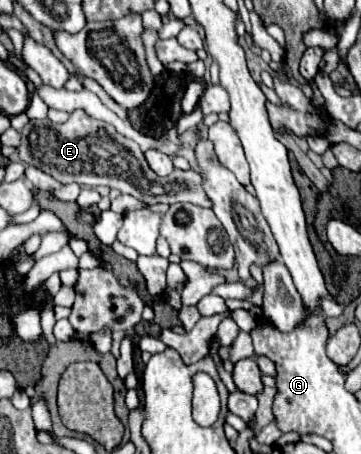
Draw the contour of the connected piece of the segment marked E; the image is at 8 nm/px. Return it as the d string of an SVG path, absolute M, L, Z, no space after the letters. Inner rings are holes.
M73 110L63 124L55 124L49 118L29 120L21 130L21 144L17 150L21 162L47 172L61 184L77 182L81 186L109 186L147 204L193 202L197 206L209 206L209 196L205 196L205 190L201 188L197 170L175 168L169 176L159 178L133 140L117 134L111 124L87 116L85 110Z

